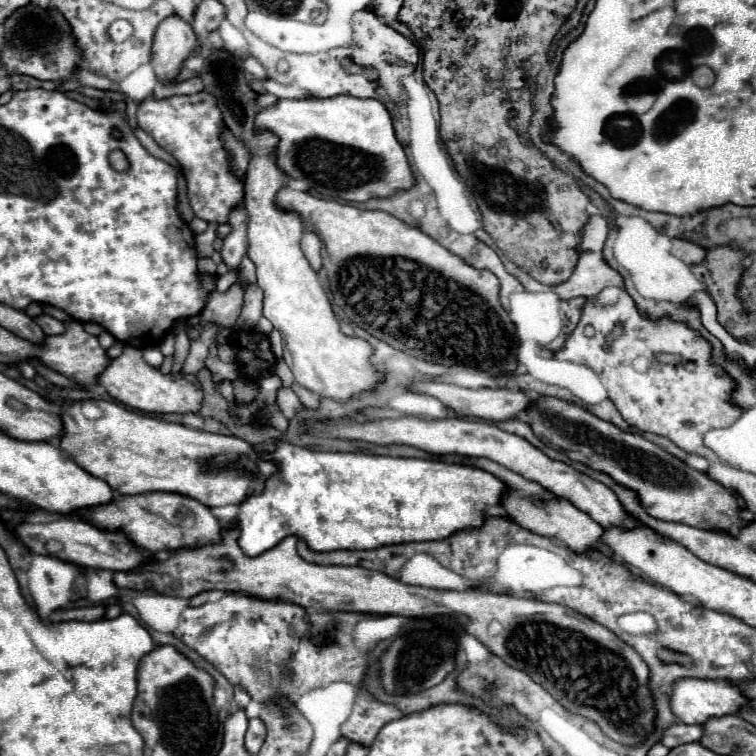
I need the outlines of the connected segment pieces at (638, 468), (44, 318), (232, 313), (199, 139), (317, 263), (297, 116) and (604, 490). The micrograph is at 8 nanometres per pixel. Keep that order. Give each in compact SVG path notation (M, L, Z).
M555 397L537 399L527 415L529 425L533 425L533 431L545 441L545 445L561 449L569 459L603 471L619 485L637 491L641 505L651 517L717 533L729 533L733 525L745 527L749 523L741 517L743 505L733 491L713 481L707 473L691 469L687 463L643 439L639 433L623 431L587 409Z
M45 313L37 315L37 317L35 317L35 323L45 331L45 335L59 335L59 333L63 333L63 329L65 329L61 321L57 321L57 319L53 319L53 317L45 315Z
M239 281L235 285L231 285L231 289L227 293L211 293L211 299L205 307L205 311L201 313L201 325L209 325L215 323L219 327L235 327L239 313L241 313L241 305L243 305L243 295L247 291L245 281Z
M209 93L147 99L137 107L137 125L179 161L193 213L207 223L227 223L229 213L243 205L245 185L243 179L233 173L229 151L223 145L223 117L215 99Z
M305 231L303 237L301 237L301 249L305 253L305 257L309 259L309 263L313 265L313 269L321 269L321 239L317 237L317 233L313 231Z
M331 97L331 99L281 99L275 107L261 109L255 117L257 129L273 131L281 143L279 167L293 179L303 179L311 189L349 201L387 199L409 191L417 181L399 143L387 107L377 99Z
M403 417L403 419L385 419L385 421L365 421L365 423L355 423L355 421L329 421L323 425L305 423L305 427L311 427L311 429L321 431L321 433L329 433L333 437L359 439L359 441L367 441L367 443L375 443L375 445L403 443L403 445L413 445L413 447L425 449L429 453L437 453L437 455L453 453L453 455L463 455L463 457L487 457L487 459L519 473L521 477L525 477L529 481L539 483L541 487L555 493L557 497L571 501L577 509L585 511L593 521L597 521L605 529L619 527L619 529L629 531L629 529L643 525L639 519L635 519L621 505L617 495L607 485L603 485L591 477L585 477L583 473L575 471L571 465L567 465L563 461L549 459L543 451L533 447L527 439L517 437L517 435L507 433L507 431L501 431L499 427L489 425L489 423L467 421L461 417L449 417L449 419L437 419L437 421Z

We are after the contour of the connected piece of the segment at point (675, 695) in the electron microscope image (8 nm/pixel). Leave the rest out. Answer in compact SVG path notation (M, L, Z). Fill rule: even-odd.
M685 677L673 685L671 693L671 709L677 715L677 719L687 725L705 725L711 717L737 715L747 703L749 699L743 695L743 691L739 691L739 687L729 681L705 681Z

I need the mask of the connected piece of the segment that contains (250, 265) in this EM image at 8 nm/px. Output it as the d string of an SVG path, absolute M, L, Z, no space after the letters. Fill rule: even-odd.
M247 255L243 257L239 269L241 269L241 277L239 277L239 279L245 279L245 281L249 281L249 283L255 283L255 281L257 281L257 275L255 275L255 263L253 263Z

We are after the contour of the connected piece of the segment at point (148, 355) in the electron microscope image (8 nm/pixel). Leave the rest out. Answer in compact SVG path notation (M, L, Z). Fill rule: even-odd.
M149 347L149 349L143 349L143 359L151 365L151 367L161 367L163 363L163 353L159 351L159 347Z

